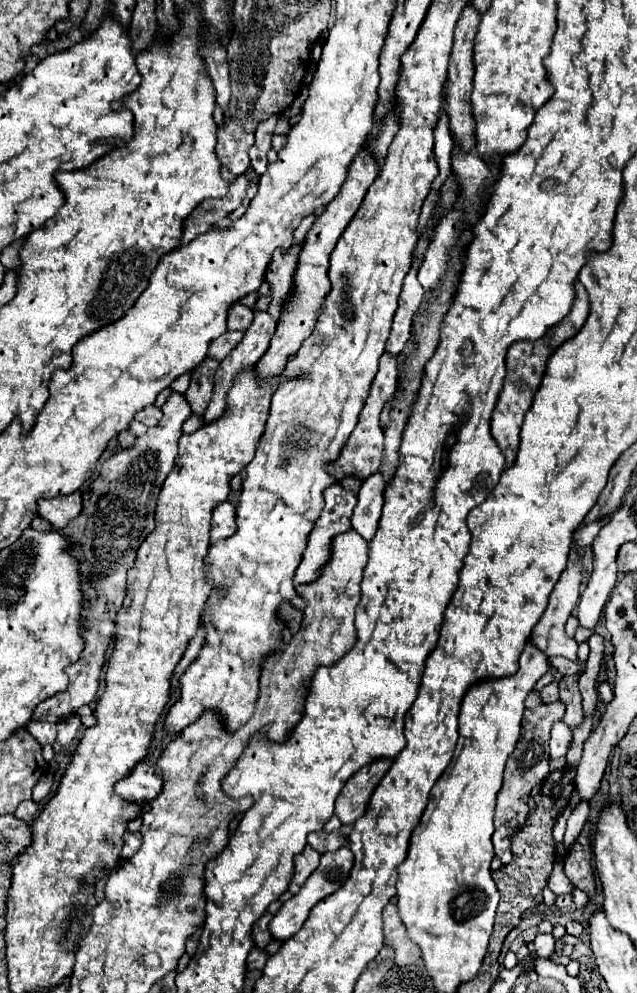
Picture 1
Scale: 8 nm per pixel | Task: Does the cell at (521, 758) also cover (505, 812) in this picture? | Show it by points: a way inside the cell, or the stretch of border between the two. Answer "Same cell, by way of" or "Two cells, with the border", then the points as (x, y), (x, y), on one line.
Same cell, by way of (516, 786)

